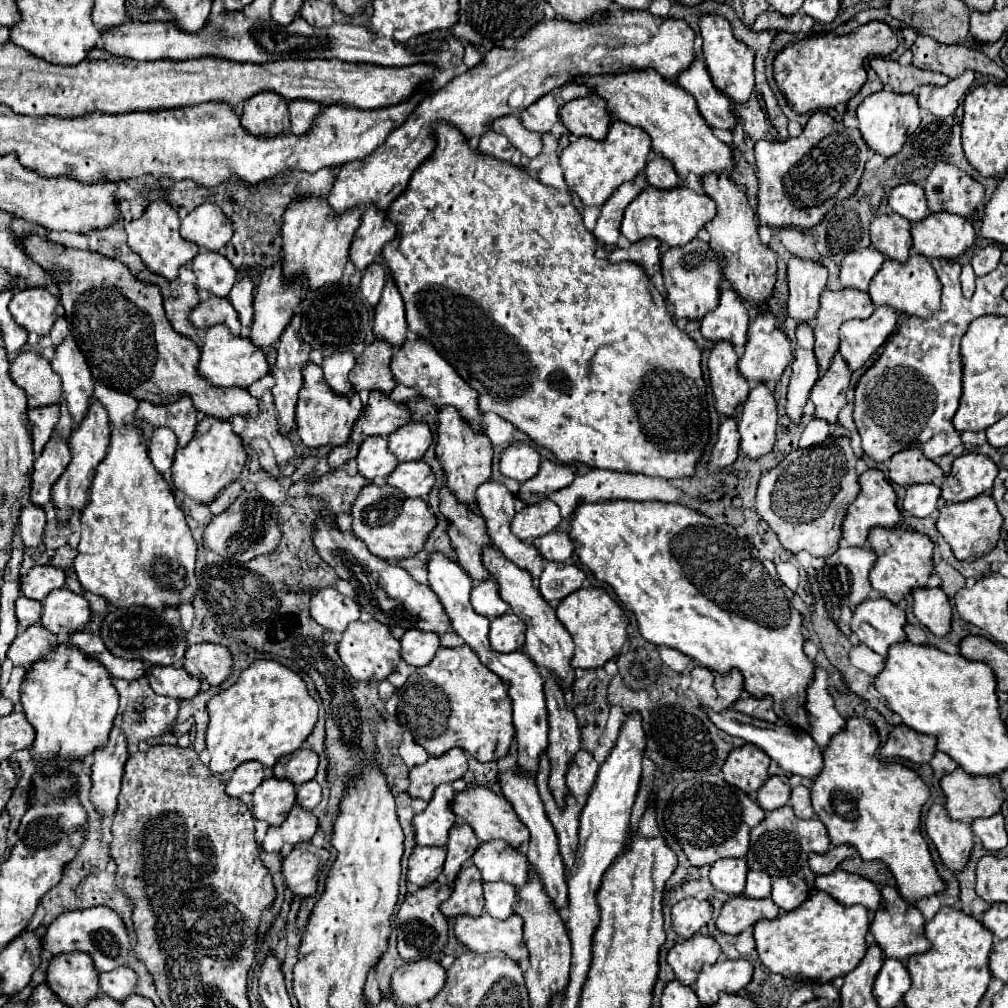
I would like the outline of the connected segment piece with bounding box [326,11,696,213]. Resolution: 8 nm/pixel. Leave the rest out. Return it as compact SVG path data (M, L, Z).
M612 11L612 17L604 15L602 19L594 19L592 23L542 19L514 49L490 49L480 65L426 95L408 119L388 135L384 145L360 161L342 165L326 199L328 205L336 213L368 205L386 211L406 189L414 169L432 155L436 145L432 129L438 121L452 123L466 139L482 137L496 117L518 115L542 95L584 75L618 75L622 71L654 69L664 79L674 81L696 59L696 33L686 21L654 17L650 11Z

